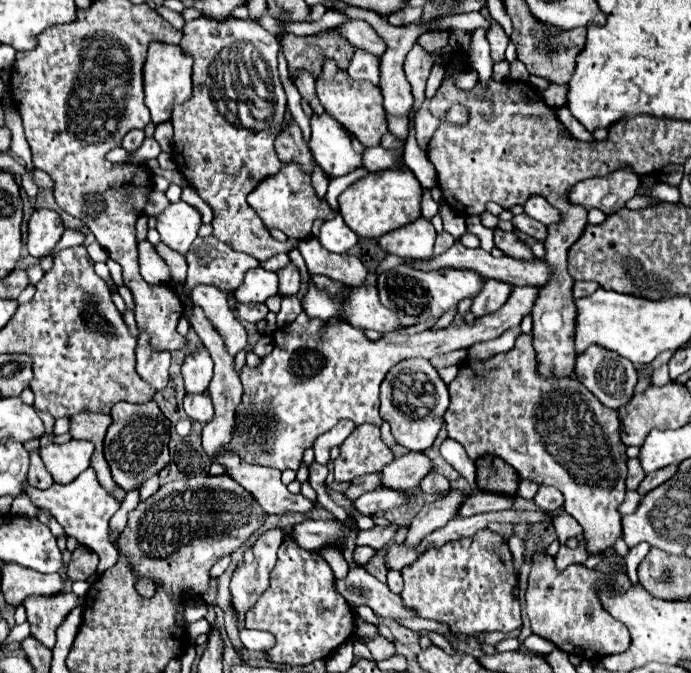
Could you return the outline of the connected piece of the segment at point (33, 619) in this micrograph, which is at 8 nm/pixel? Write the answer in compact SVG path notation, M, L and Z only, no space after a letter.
M73 592L57 594L51 598L41 598L41 596L27 598L23 606L27 610L27 622L31 626L31 636L51 650L55 646L57 626L65 620L65 616L73 608L81 604L83 604L83 598Z

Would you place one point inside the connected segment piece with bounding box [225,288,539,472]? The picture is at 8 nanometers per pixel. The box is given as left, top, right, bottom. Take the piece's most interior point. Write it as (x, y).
(319, 373)

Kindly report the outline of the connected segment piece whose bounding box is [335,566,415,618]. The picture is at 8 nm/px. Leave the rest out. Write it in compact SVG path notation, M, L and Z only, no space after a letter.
M363 566L349 568L345 578L335 578L335 588L349 606L365 604L381 618L415 618L401 604L401 596L393 594L387 584L373 578Z

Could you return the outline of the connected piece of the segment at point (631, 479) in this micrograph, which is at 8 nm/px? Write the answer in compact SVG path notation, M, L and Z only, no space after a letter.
M637 458L629 460L627 466L629 466L629 474L627 474L627 480L625 480L627 490L637 490L637 486L639 486L641 480L645 478L645 472L643 472L643 468L641 468L641 464L639 464Z

